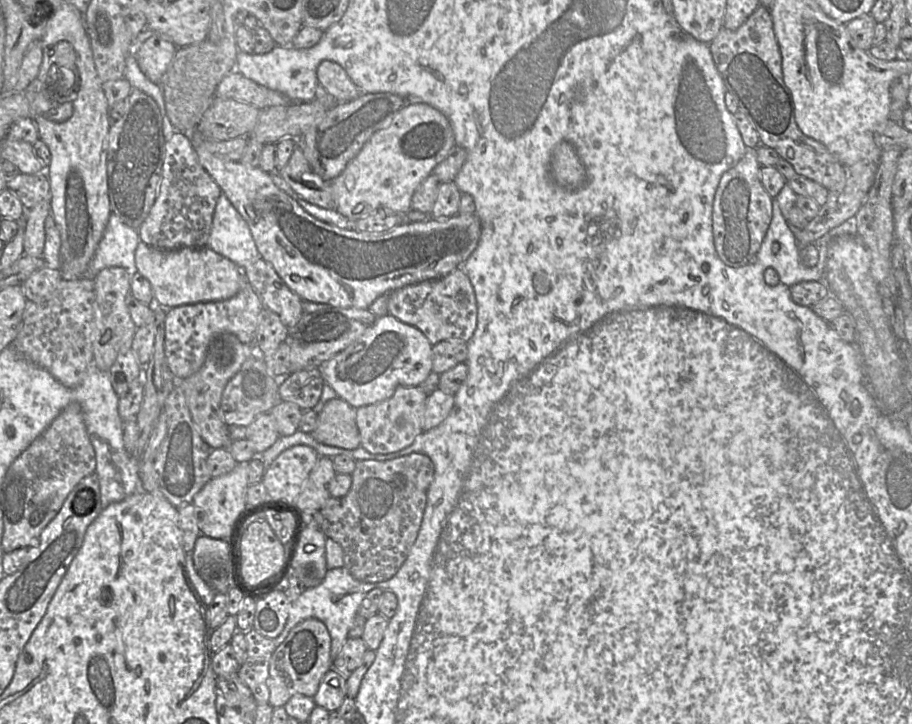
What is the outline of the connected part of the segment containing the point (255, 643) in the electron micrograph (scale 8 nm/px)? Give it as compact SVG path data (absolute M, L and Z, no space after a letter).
M254 628L245 632L247 657L237 672L240 680L251 690L257 704L269 704L267 685L270 660L276 650L274 639L267 638Z

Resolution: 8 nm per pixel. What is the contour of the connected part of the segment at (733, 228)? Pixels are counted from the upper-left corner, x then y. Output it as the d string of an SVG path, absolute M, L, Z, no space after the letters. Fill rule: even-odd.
M747 149L737 165L722 175L714 195L714 247L721 261L730 267L741 267L750 263L751 257L760 250L772 219L772 197L760 181L761 167L756 149Z

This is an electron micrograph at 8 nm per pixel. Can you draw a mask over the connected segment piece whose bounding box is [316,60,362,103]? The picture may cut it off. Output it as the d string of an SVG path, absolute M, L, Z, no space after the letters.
M322 61L317 68L316 74L318 83L338 103L354 100L362 93L344 69L333 61Z

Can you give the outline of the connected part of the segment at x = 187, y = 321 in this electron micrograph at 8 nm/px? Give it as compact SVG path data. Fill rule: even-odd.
M244 278L243 287L233 297L212 302L198 302L167 309L165 319L165 354L170 370L177 379L196 373L204 364L210 343L223 333L234 334L242 343L255 344L259 316L264 306Z

